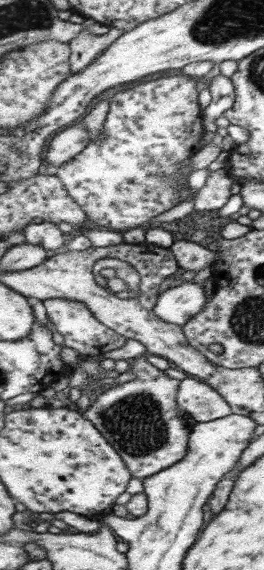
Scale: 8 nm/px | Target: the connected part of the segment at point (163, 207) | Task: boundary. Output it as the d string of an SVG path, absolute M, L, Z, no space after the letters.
M180 72L116 93L100 136L82 154L50 172L62 180L96 225L123 231L157 225L152 223L154 217L182 203L180 189L194 171L191 159L203 149L207 129L198 97L196 79Z

